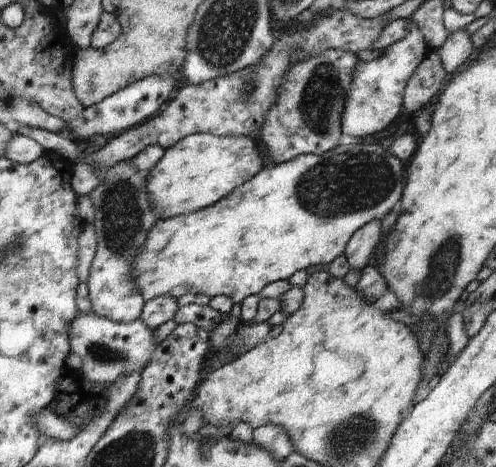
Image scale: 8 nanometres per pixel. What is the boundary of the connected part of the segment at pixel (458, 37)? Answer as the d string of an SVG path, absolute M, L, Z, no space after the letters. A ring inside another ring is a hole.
M466 30L448 33L446 41L439 47L437 54L440 56L446 73L456 73L460 65L474 57L471 37Z

